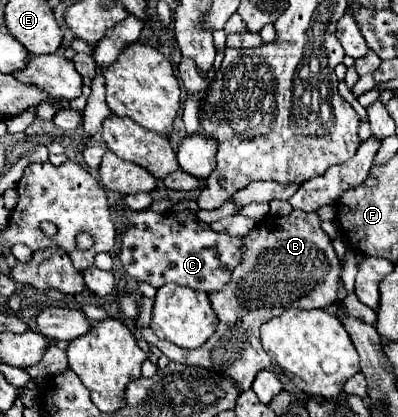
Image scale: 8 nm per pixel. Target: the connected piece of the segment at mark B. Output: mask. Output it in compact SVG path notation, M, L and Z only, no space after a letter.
M292 210L290 216L266 216L262 218L248 236L244 236L242 260L232 270L228 284L222 290L210 292L208 298L218 316L218 328L212 338L200 348L184 350L168 340L156 338L156 334L146 328L142 338L154 344L166 358L180 364L202 366L208 370L220 370L230 378L240 382L240 390L248 390L256 374L270 368L270 358L260 346L260 326L280 316L286 308L314 310L326 308L340 298L340 260L330 244L332 240L322 232L320 218L316 212Z

